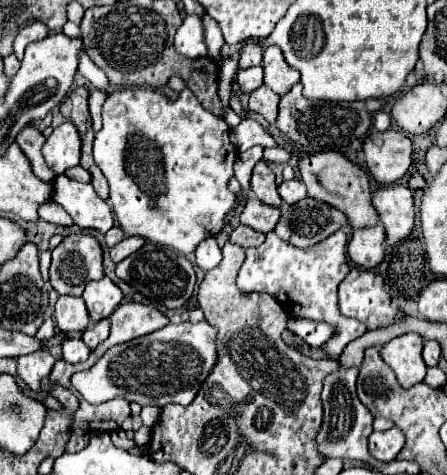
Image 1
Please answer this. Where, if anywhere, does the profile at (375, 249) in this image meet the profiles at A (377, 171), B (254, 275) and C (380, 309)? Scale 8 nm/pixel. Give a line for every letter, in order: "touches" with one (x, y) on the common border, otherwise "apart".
A: apart
B: touches (346, 250)
C: touches (364, 268)

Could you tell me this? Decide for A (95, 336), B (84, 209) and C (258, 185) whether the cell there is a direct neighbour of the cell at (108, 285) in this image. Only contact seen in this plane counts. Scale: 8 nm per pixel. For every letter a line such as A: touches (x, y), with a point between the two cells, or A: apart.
A: touches (100, 320)
B: apart
C: apart

